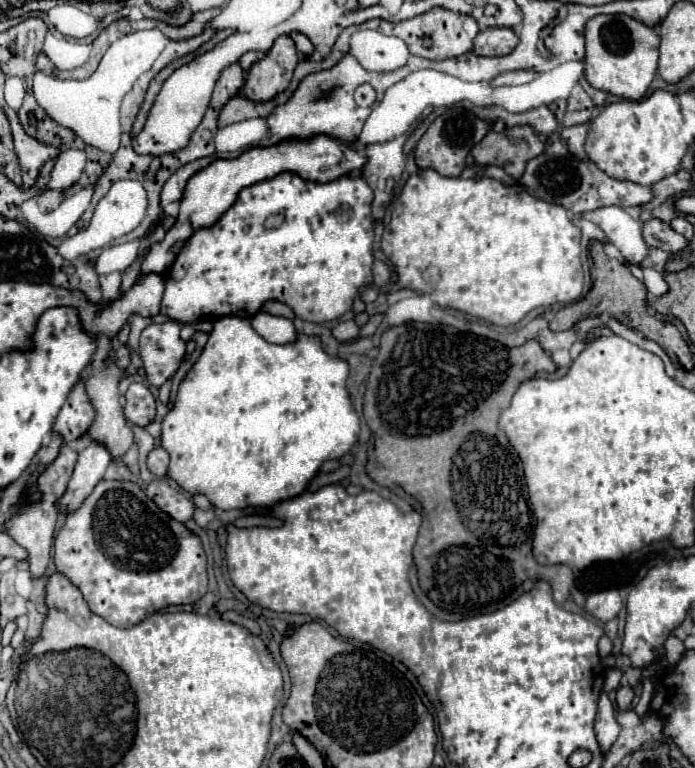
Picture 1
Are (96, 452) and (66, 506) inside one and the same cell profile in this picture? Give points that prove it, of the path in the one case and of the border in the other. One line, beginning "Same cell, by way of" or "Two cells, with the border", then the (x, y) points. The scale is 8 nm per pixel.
Same cell, by way of (84, 489)

